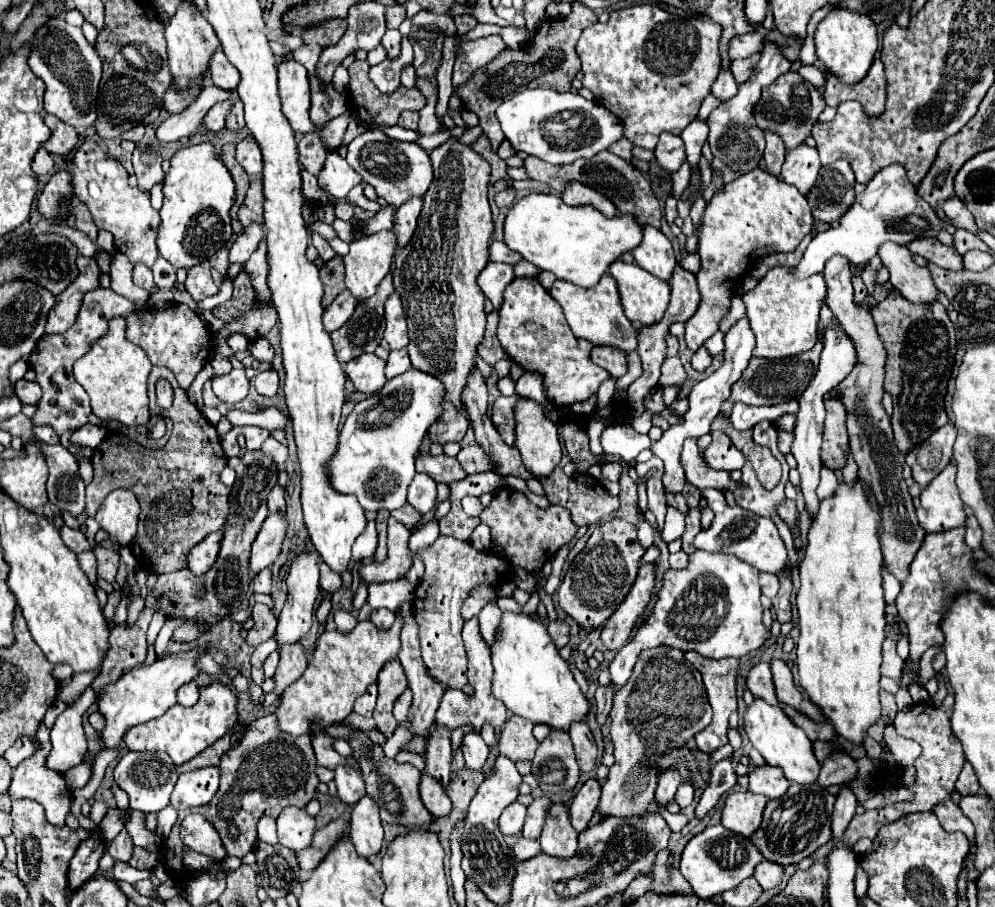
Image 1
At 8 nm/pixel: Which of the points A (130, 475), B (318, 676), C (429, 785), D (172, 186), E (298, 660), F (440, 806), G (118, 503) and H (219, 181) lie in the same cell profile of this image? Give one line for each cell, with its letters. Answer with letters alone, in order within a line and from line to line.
A
B
C F
D H
E
G

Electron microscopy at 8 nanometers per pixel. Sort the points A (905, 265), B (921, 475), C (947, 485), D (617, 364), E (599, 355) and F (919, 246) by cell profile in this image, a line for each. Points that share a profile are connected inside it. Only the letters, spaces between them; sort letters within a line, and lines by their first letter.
A
B
C
D E
F

